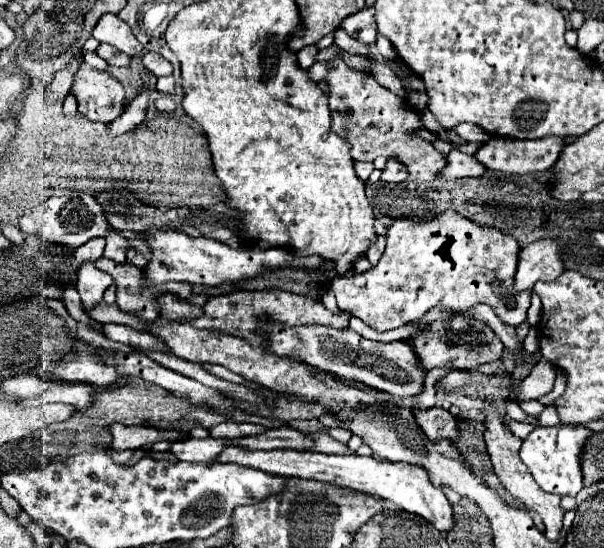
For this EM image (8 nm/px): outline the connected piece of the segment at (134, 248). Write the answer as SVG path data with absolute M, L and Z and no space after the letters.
M134 238L134 240L128 240L128 248L126 248L126 260L138 268L144 268L150 260L150 250L146 248L144 240L140 238Z

